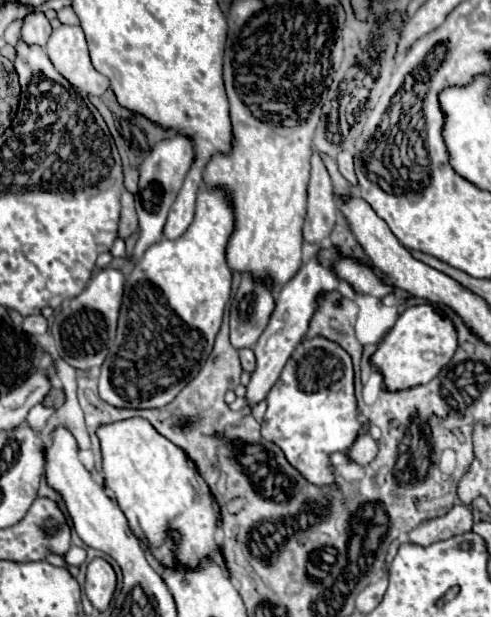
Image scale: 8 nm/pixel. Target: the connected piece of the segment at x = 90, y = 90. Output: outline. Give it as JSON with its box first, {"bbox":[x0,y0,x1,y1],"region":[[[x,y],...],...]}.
{"bbox":[45,25,115,132],"region":[[[61,25],[61,27],[53,29],[53,33],[51,33],[51,37],[49,37],[47,45],[45,45],[45,51],[47,51],[51,63],[55,65],[55,69],[57,69],[73,87],[85,91],[88,98],[97,97],[97,99],[99,99],[99,109],[103,111],[102,117],[111,132],[111,129],[113,129],[113,119],[115,119],[115,117],[111,117],[111,111],[109,111],[108,107],[105,106],[105,109],[101,107],[104,103],[99,97],[99,95],[103,95],[103,93],[109,89],[109,79],[93,69],[93,65],[91,65],[91,61],[89,61],[89,49],[87,49],[87,41],[85,41],[83,29],[81,29],[79,25]]]}

